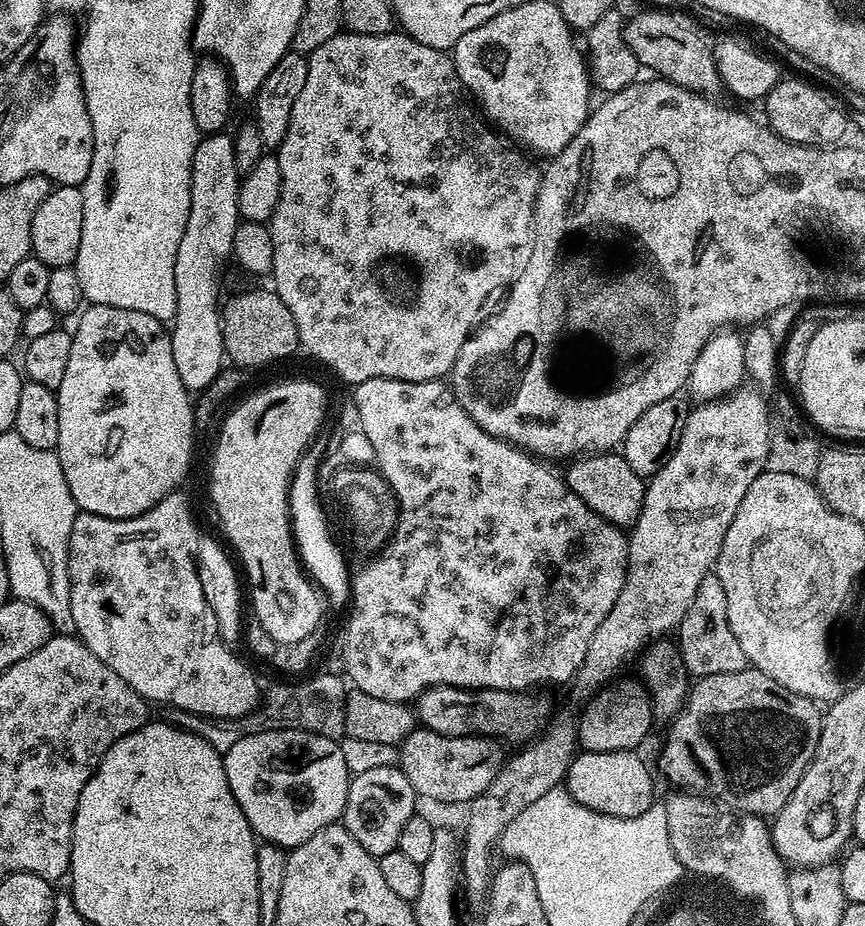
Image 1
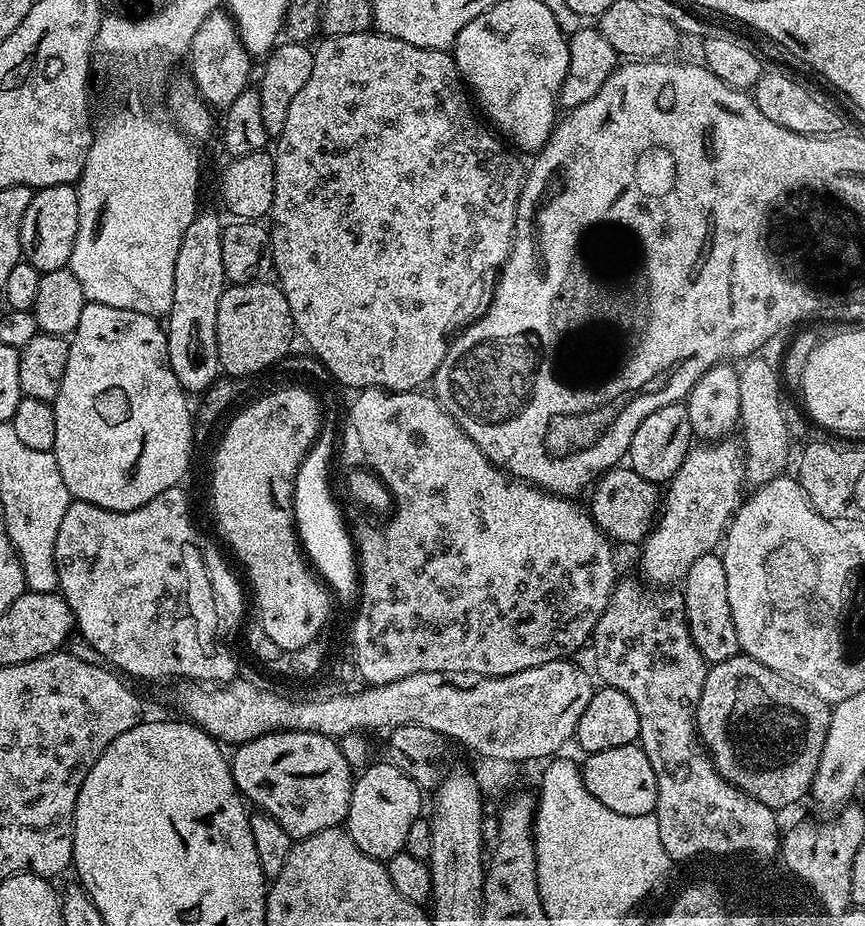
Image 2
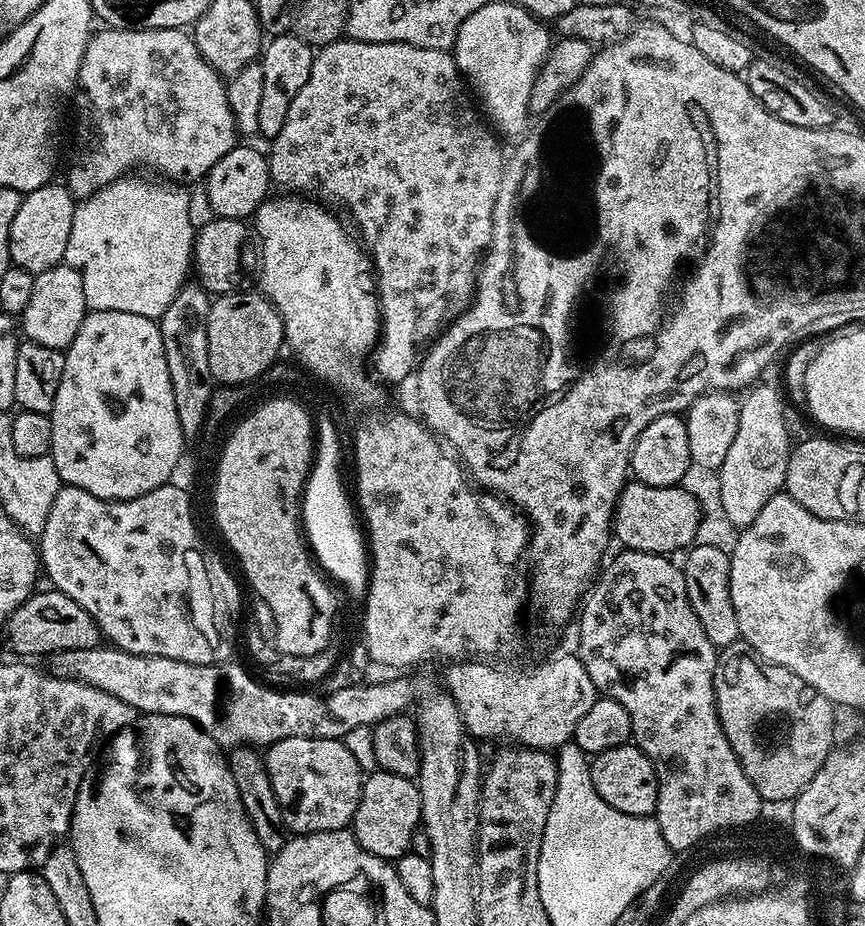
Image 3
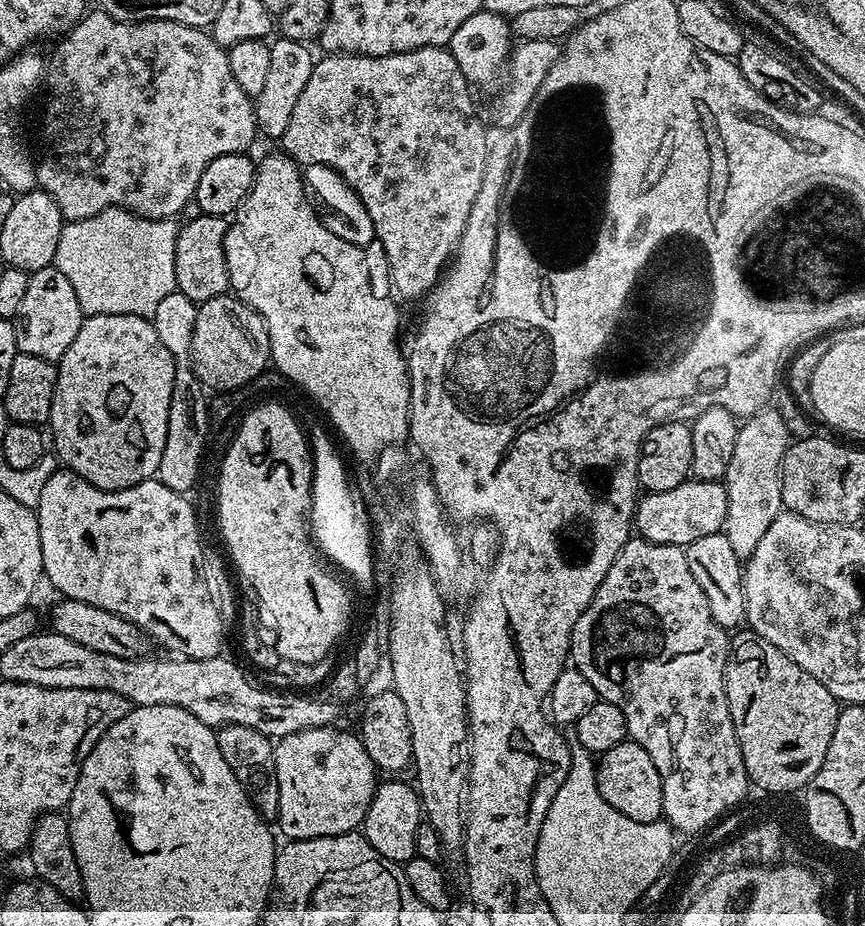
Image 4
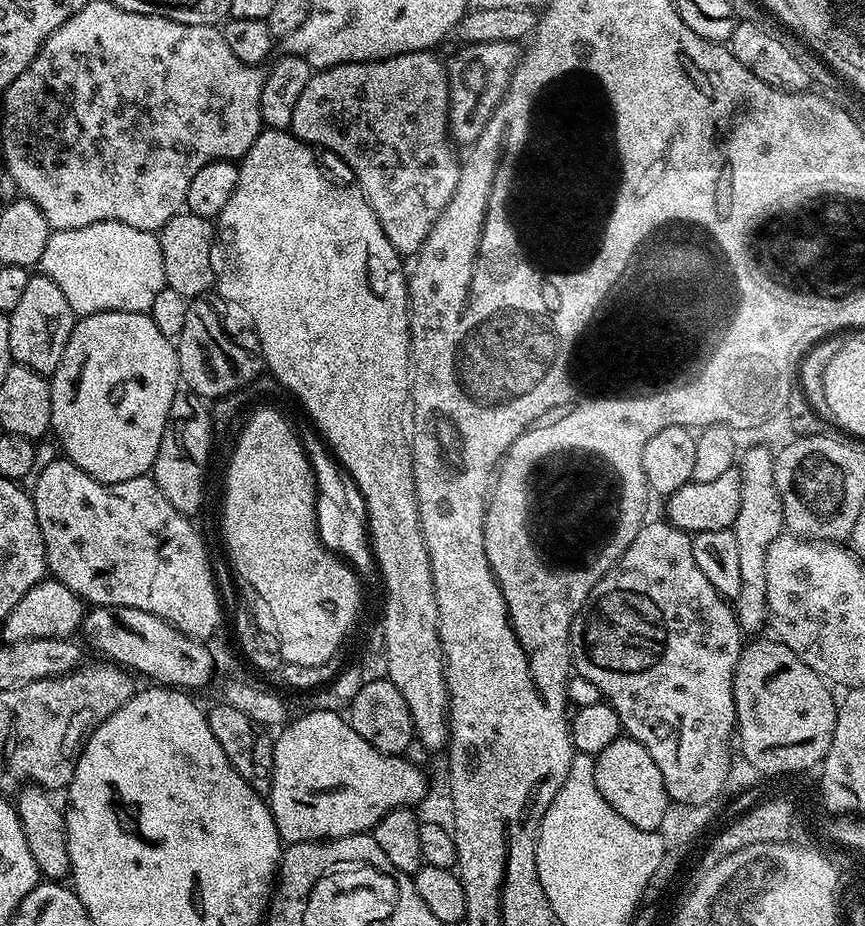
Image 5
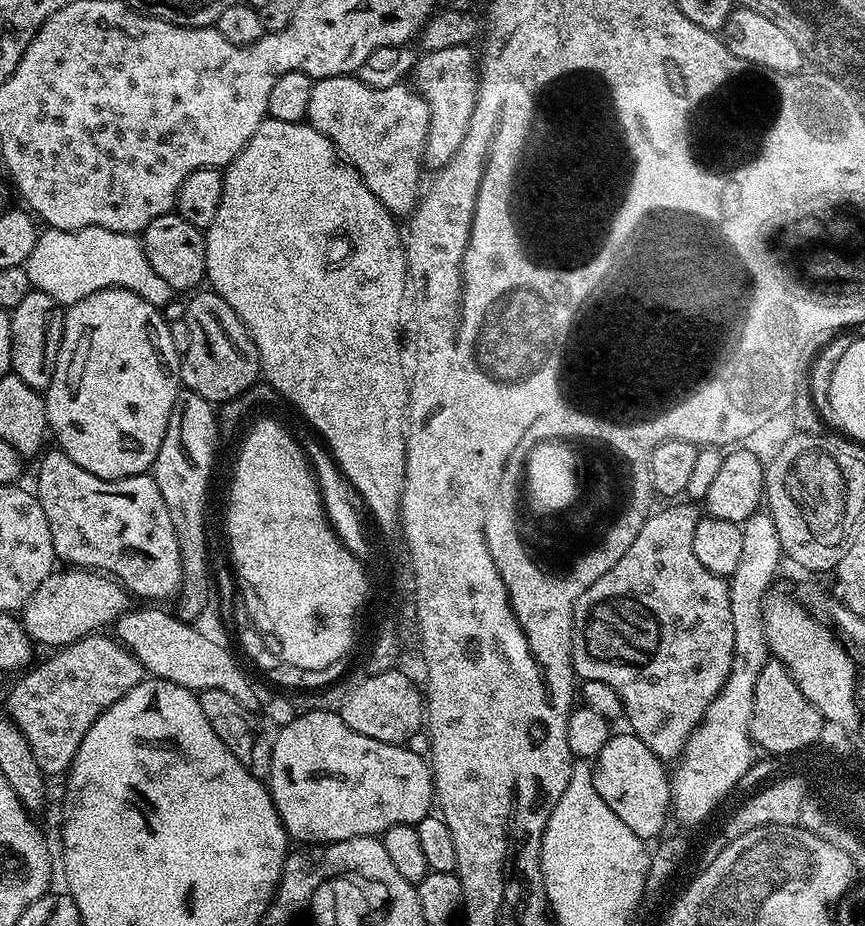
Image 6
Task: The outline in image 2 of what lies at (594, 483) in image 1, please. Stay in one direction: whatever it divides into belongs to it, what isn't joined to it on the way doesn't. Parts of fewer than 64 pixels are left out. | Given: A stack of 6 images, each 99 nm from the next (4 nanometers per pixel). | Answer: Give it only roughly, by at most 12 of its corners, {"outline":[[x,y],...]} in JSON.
{"outline":[[630,466],[591,492],[592,521],[617,545],[639,545],[662,500]]}

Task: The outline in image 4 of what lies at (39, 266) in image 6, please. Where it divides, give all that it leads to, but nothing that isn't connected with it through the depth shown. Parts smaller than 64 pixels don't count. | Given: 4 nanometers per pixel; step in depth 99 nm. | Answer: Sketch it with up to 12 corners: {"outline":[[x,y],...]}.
{"outline":[[175,219],[70,220],[54,266],[89,316],[176,291]]}

